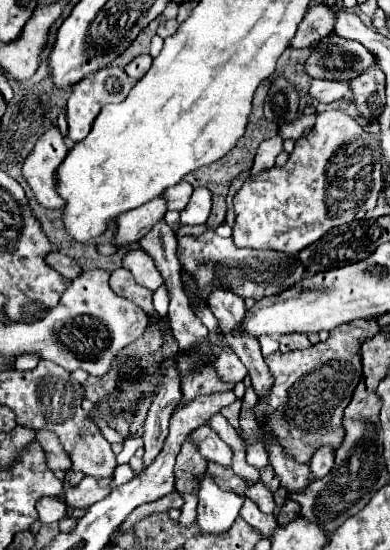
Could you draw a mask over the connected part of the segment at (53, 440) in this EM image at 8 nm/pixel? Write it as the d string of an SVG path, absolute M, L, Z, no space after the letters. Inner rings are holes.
M39 430L35 440L41 444L45 458L47 458L47 468L49 470L69 470L71 468L71 460L65 454L65 450L61 448L59 440L55 434L47 432L47 430Z

